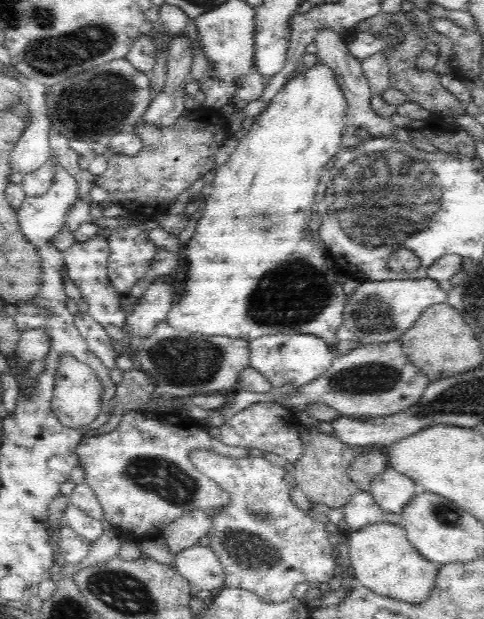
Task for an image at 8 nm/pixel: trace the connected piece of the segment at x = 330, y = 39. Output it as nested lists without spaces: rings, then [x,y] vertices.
[[[323,26],[313,36],[313,41],[313,44],[316,45],[316,56],[319,57],[321,63],[325,63],[333,70],[346,98],[346,116],[340,145],[351,148],[363,141],[373,140],[375,137],[394,138],[393,134],[399,126],[395,126],[391,123],[391,120],[384,119],[373,110],[370,103],[373,94],[365,75],[363,75],[361,61],[351,55],[348,45],[344,42],[340,33],[331,30],[328,26]]]

